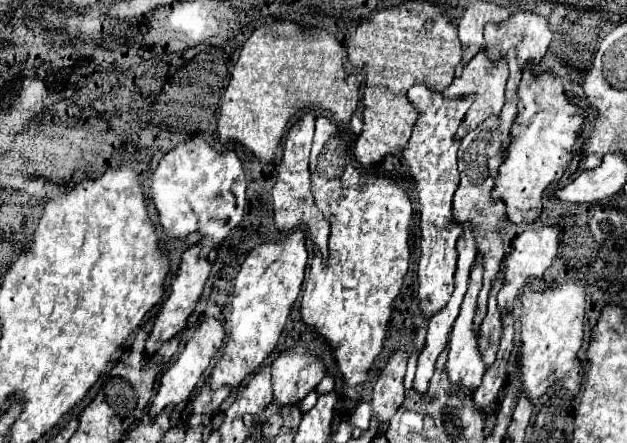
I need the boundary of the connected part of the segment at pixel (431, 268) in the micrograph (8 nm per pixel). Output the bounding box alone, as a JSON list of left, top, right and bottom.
[403,84,473,318]

